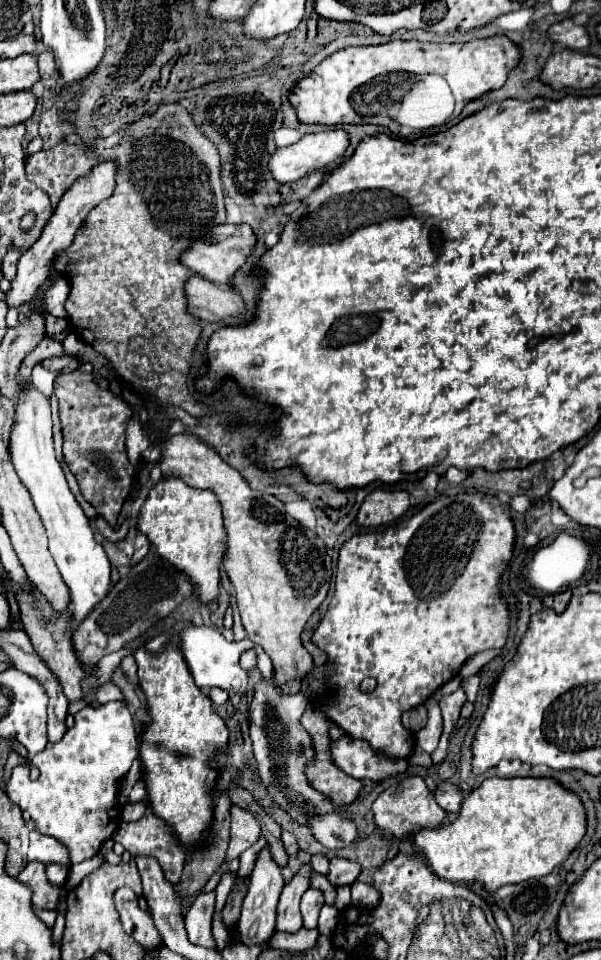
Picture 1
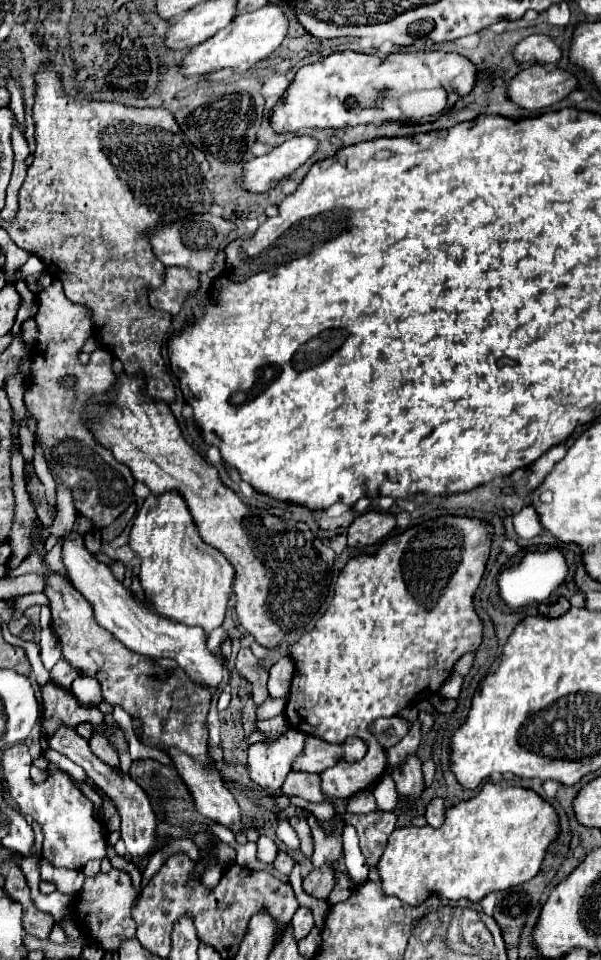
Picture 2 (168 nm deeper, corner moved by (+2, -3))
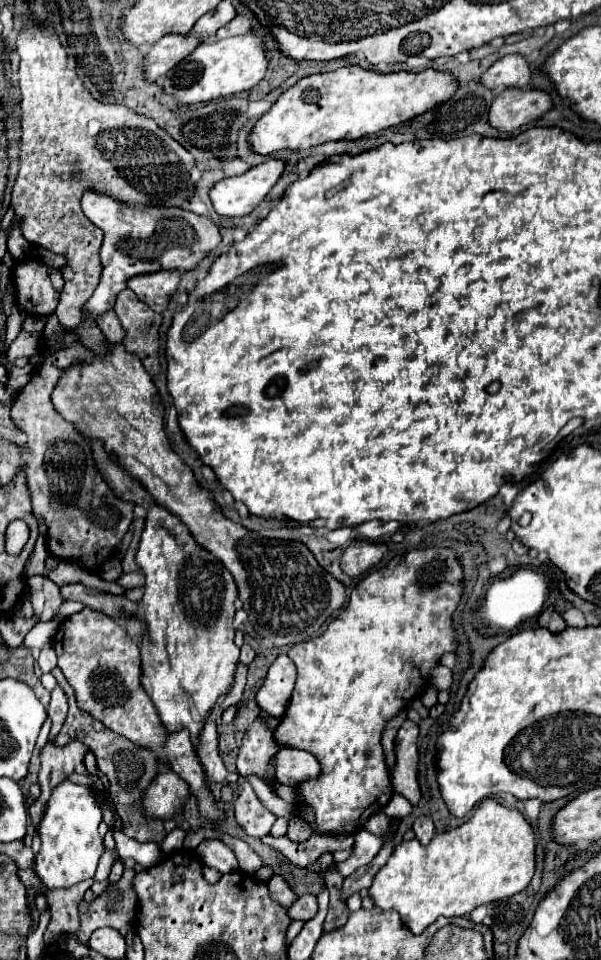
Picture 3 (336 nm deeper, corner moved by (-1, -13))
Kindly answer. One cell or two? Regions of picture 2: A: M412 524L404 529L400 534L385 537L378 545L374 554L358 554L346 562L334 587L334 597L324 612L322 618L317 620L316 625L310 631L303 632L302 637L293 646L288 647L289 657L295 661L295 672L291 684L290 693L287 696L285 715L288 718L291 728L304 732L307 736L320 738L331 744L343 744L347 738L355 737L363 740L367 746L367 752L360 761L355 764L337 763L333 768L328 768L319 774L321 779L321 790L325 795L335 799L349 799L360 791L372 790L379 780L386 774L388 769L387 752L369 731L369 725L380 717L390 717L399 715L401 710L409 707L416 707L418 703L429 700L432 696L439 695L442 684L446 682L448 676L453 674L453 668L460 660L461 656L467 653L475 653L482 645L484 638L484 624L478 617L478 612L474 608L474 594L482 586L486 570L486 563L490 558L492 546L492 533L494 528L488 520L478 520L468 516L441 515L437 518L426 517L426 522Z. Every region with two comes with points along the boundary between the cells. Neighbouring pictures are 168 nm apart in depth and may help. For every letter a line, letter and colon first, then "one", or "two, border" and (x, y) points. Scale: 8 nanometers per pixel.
A: one

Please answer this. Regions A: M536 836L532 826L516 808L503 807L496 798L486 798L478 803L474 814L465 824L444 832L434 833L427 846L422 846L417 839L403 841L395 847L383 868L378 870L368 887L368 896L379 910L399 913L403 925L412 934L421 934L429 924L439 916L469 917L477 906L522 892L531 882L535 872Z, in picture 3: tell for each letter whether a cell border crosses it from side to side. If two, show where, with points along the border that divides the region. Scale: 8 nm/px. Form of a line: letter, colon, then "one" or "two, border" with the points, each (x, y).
A: one

